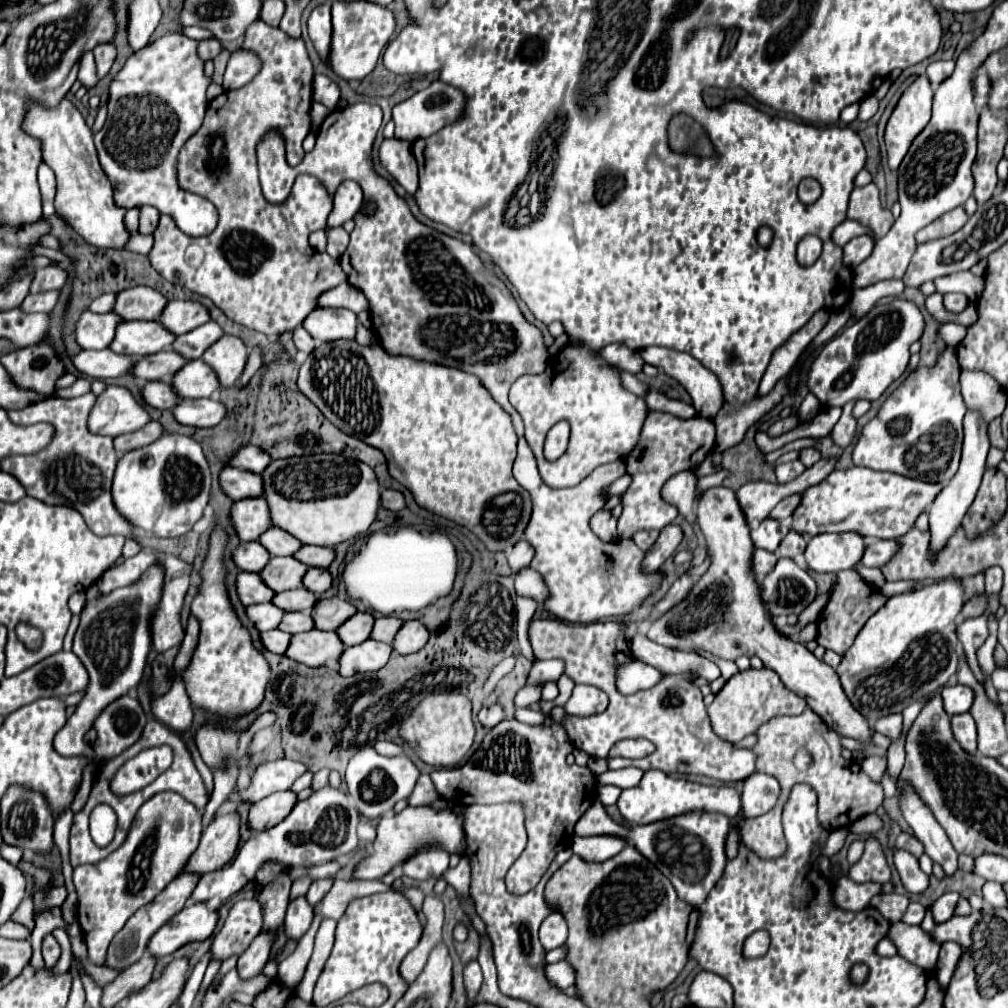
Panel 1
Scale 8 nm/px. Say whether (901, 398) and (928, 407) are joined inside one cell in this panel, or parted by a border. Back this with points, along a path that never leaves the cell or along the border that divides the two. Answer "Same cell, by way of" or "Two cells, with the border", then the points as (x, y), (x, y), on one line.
Same cell, by way of (914, 406)

